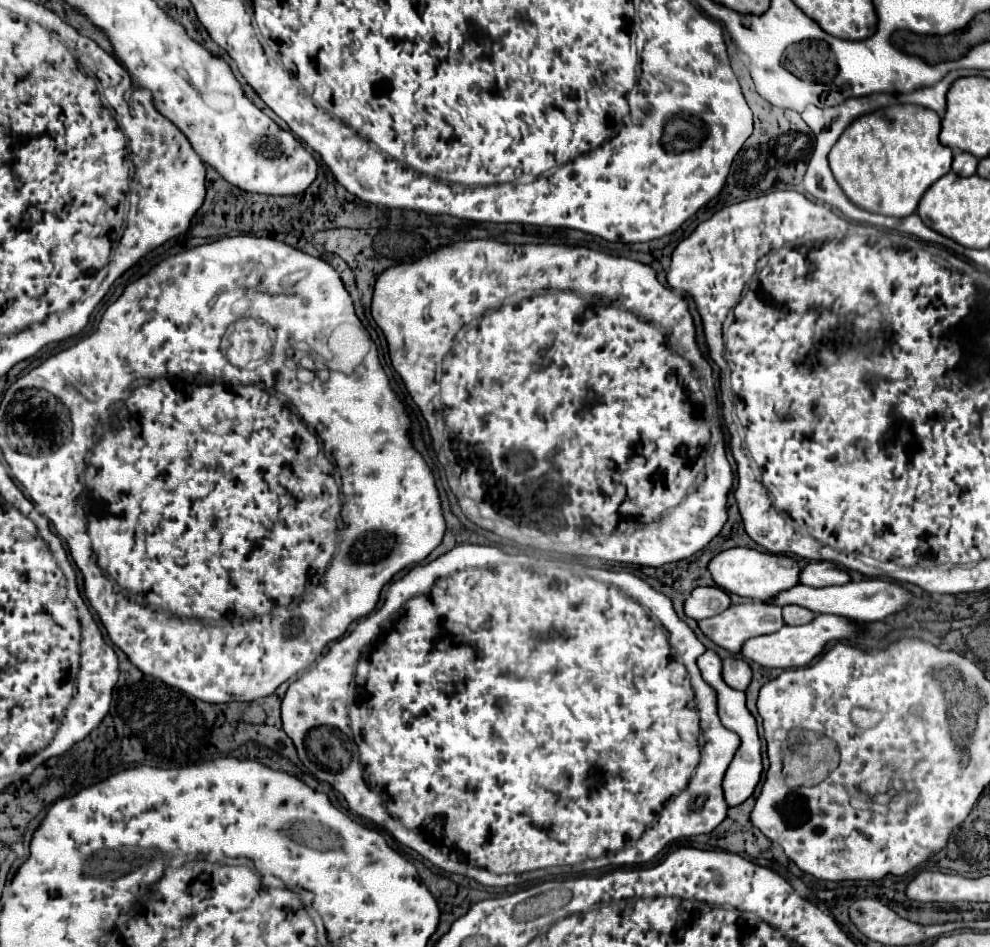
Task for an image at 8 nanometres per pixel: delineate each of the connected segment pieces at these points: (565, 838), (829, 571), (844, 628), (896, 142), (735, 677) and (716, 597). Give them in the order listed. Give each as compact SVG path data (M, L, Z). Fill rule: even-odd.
M585 528L563 530L563 532L559 532L559 536L553 536L553 540L557 540L561 546L555 546L555 550L543 550L543 548L527 546L527 536L525 536L525 540L521 540L517 544L517 540L509 540L509 538L501 538L501 536L493 534L493 544L480 544L480 546L479 544L461 544L429 564L413 566L401 580L397 580L389 586L387 598L379 610L371 612L367 618L361 618L359 626L355 630L351 630L351 634L345 634L341 640L337 640L313 670L305 672L295 682L291 682L287 694L283 696L283 702L281 702L283 730L293 740L293 744L299 752L299 760L319 780L329 782L337 792L341 792L353 814L375 822L379 828L389 830L397 842L413 848L417 854L421 854L431 864L439 866L441 870L469 876L485 886L509 886L509 884L521 884L527 880L543 880L543 878L551 876L549 866L579 864L587 858L607 856L609 852L613 852L613 854L609 854L609 860L613 860L613 866L619 866L621 860L629 860L629 856L637 856L637 860L641 860L641 852L633 852L633 844L635 844L635 840L639 840L639 836L645 836L645 840L649 840L649 832L653 832L653 828L657 828L657 822L653 824L653 820L657 820L657 816L661 814L661 808L663 808L665 816L669 816L669 828L673 828L673 832L681 832L681 838L711 832L709 812L705 812L705 820L701 820L701 800L697 800L697 796L693 796L693 784L687 786L693 772L697 772L697 764L701 762L701 708L717 708L717 694L713 692L713 688L709 688L705 684L705 680L701 678L699 668L695 664L697 658L705 652L705 646L697 640L693 630L685 622L679 620L679 616L673 610L673 602L665 594L653 590L641 578L637 578L629 572L593 568L587 563L588 557L593 556L585 556L585 550L589 550L591 546L597 544L597 532L593 532L593 530L585 532ZM673 651L675 654L680 653L685 666L675 658ZM345 700L349 700L349 704L347 704L349 720L345 720ZM341 722L343 722L345 730L347 732L351 730L353 736L357 738L357 754L359 754L361 764L353 762L351 768L339 770L339 772L327 772L327 770L315 766L315 762L311 762L307 758L304 744L305 734L307 734L307 730L323 726L323 724L333 726L333 728L341 728ZM581 778L597 778L597 780L605 778L605 780L595 782L595 794L581 794ZM387 808L389 808L389 812L393 812L393 816L401 816L401 820L405 820L405 824L409 824L409 828L417 828L417 830L409 830L407 826L403 826L403 822L399 818L393 820L393 816L387 812ZM437 838L451 840L457 848L461 848L465 852L465 856L469 860L473 860L473 864L477 864L479 868L489 868L491 872L489 870L465 872L465 868L477 868L477 866L469 864L459 850L451 850L443 840L437 840Z
M809 562L799 574L799 582L813 588L823 588L825 584L845 584L849 580L849 574L833 562Z
M815 616L815 620L811 620L809 624L801 624L801 626L783 626L779 632L773 634L765 634L765 636L755 636L749 638L743 646L741 646L741 656L747 660L757 662L759 666L765 668L801 668L807 666L817 654L821 654L821 650L825 648L827 642L831 640L849 640L851 636L855 636L859 630L859 626L851 620L845 620L841 616Z
M889 106L857 118L829 152L829 168L845 196L883 216L909 216L925 190L951 170L951 148L939 142L941 118L923 106Z
M743 658L723 660L723 680L733 690L745 690L751 682L751 668Z
M695 588L685 600L685 616L693 620L711 618L729 608L731 600L721 588Z

